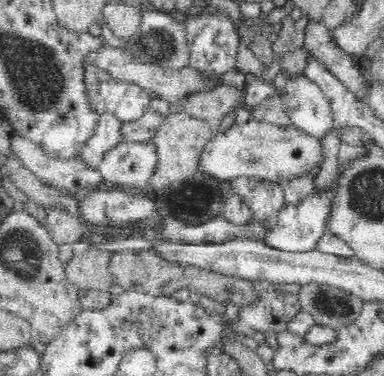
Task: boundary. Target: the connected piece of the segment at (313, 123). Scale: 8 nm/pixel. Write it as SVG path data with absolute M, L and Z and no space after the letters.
M305 74L287 79L275 98L275 110L289 116L295 127L323 138L335 128L332 106L321 87Z

